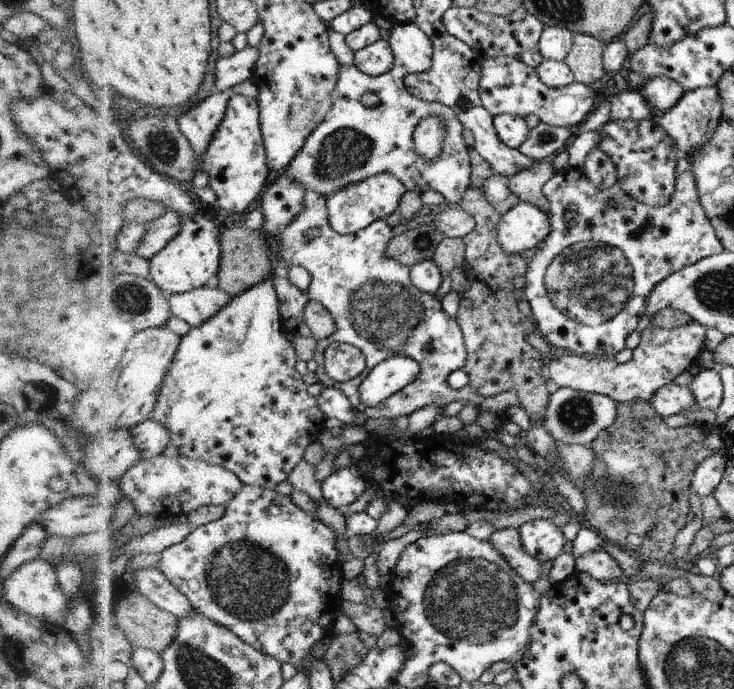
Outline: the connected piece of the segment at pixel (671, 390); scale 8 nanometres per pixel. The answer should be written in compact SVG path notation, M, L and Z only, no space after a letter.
M668 384L656 390L650 400L655 412L662 418L674 416L678 412L690 412L697 407L694 394L686 385Z

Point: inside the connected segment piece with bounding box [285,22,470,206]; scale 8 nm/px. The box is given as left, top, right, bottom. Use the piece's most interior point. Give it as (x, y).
(355, 142)

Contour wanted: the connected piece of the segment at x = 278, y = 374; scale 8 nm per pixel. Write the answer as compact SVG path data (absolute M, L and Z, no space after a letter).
M274 272L268 280L256 284L254 288L246 290L240 296L235 296L224 310L220 310L220 314L210 318L206 324L192 327L188 334L182 336L182 344L180 344L178 354L176 354L172 366L170 366L166 382L164 382L164 386L160 390L158 406L156 406L156 410L154 410L151 417L152 420L162 422L162 424L168 426L168 430L172 433L172 443L178 446L178 450L182 455L225 466L228 470L239 475L245 485L258 485L262 486L262 488L271 489L275 489L282 482L289 480L296 466L304 460L304 456L306 456L308 448L312 446L312 442L316 442L320 438L320 433L325 429L327 417L324 409L320 406L319 399L310 394L310 390L308 390L310 385L306 383L303 375L296 368L299 354L293 341L288 339L286 335L286 321L282 316L281 302L278 290L276 290L276 272Z

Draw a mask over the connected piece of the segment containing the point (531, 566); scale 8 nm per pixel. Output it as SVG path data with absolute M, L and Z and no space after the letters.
M506 528L493 532L488 539L492 546L498 550L498 554L508 562L527 582L536 582L542 575L542 563L530 554L526 554L519 529Z

